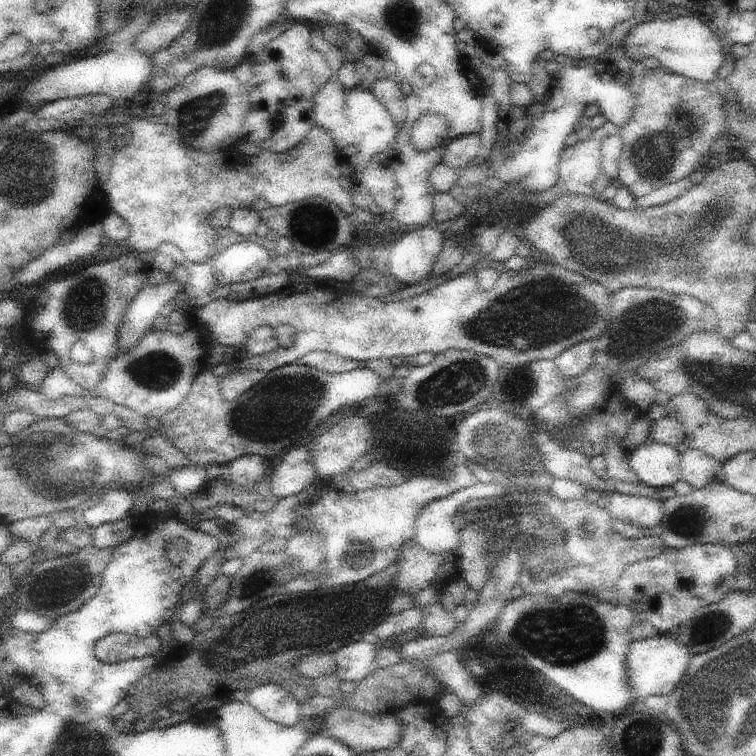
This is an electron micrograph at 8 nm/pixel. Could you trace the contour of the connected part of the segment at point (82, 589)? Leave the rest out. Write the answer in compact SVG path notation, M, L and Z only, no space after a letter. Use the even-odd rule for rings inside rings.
M89 545L76 553L35 563L19 580L18 606L24 610L36 610L44 616L50 616L53 620L69 612L76 612L98 592L114 549L99 549L95 545Z

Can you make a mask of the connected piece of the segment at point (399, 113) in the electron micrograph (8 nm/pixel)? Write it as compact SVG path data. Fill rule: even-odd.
M395 78L378 79L371 87L372 95L388 110L398 130L404 130L407 108L401 85Z

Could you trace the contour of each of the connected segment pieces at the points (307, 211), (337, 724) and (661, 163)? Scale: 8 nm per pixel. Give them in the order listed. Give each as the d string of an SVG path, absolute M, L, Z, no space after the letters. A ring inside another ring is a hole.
M313 195L280 207L264 208L258 214L270 230L276 230L282 237L290 237L294 241L293 249L303 256L316 255L323 251L334 254L338 249L350 246L357 239L354 230L356 222L352 222L339 205L323 197Z
M348 705L338 706L332 712L324 714L324 732L316 732L316 735L326 735L330 738L336 738L340 742L344 742L348 748L352 748L354 754L362 754L364 752L378 752L382 748L392 750L400 744L402 738L402 722L398 720L394 713L370 714L359 711L354 708L348 708Z
M656 68L645 69L644 74L642 74L642 80L640 80L640 92L636 94L633 93L636 98L636 106L634 109L634 114L632 115L632 120L628 124L621 128L620 138L622 138L622 156L620 156L620 162L618 162L618 179L621 180L622 185L626 187L626 190L632 194L634 200L644 195L650 194L654 189L658 189L664 185L676 182L682 178L690 176L693 172L700 169L700 166L708 164L710 158L715 159L715 155L712 152L712 144L716 138L722 138L722 136L729 136L730 131L728 130L728 123L726 118L726 109L724 106L725 98L724 95L714 86L713 82L704 82L692 78L688 78L684 75L679 75L674 73L671 69Z

